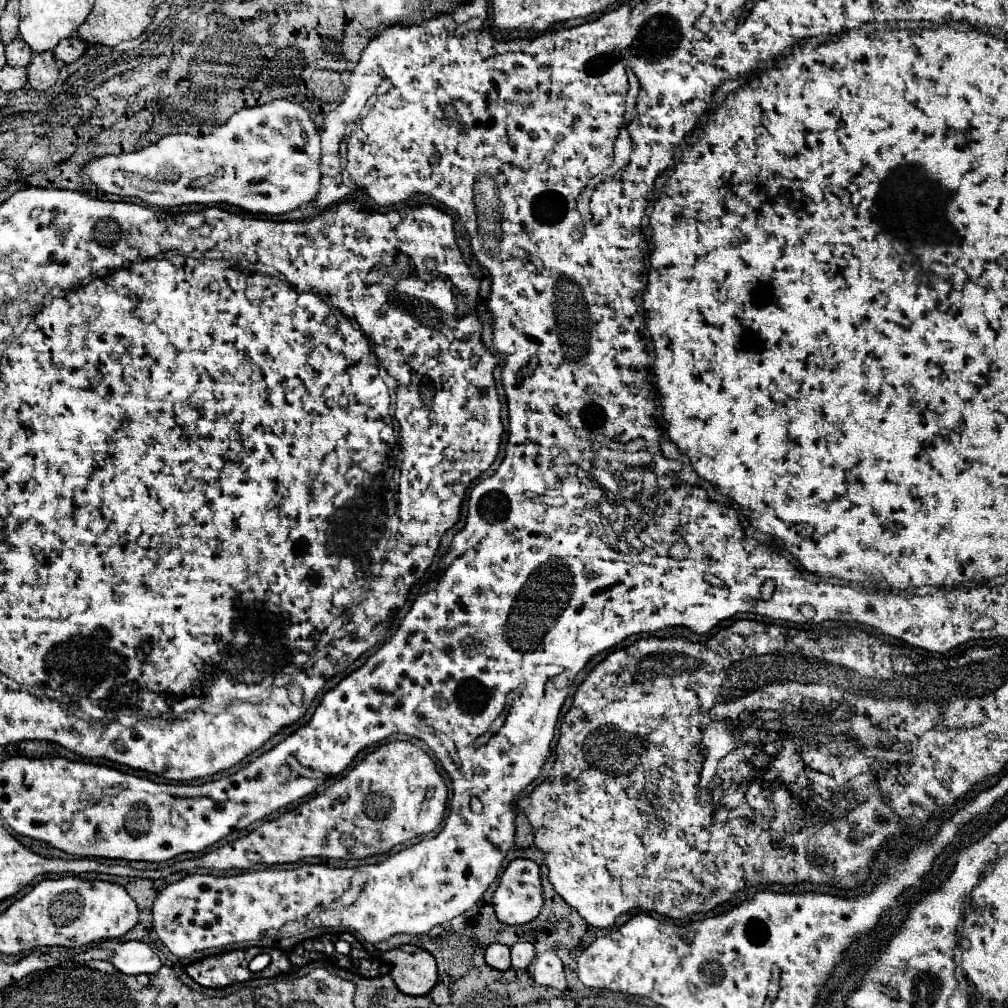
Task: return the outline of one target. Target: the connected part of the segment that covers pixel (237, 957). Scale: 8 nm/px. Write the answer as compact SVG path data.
M258 949L248 951L228 951L222 955L212 955L202 961L194 961L186 965L186 973L202 987L220 989L226 985L232 985L236 981L248 981L258 977L260 973L252 973L248 969L248 963L258 953Z

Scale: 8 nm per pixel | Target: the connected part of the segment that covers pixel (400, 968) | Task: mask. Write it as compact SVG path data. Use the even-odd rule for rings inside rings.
M416 945L386 951L382 959L392 965L390 975L396 987L406 995L426 995L438 981L434 957Z

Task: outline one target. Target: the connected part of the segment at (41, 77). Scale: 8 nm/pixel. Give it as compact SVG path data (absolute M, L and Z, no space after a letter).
M50 51L34 53L32 63L28 65L28 83L36 91L46 91L56 83L58 71L58 63Z

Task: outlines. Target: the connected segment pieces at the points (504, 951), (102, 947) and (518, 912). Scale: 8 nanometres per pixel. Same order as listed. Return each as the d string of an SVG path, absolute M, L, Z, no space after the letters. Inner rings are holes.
M500 943L488 945L484 951L484 959L490 967L494 967L498 971L510 969L510 949L506 945L500 945Z
M102 941L98 947L89 948L75 956L79 964L98 959L110 961L120 973L126 975L156 973L162 967L158 955L142 941Z
M514 859L504 869L492 897L498 921L522 925L538 917L542 907L540 869L530 859Z

